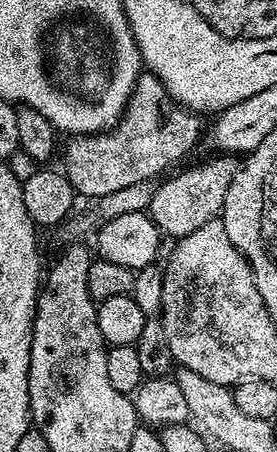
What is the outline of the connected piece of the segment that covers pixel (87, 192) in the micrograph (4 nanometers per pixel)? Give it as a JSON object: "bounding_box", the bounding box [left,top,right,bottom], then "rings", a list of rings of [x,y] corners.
{"bounding_box":[61,73,205,200],"rings":[[[140,73],[139,81],[135,83],[135,89],[131,92],[131,99],[123,109],[123,117],[116,126],[101,134],[80,134],[66,139],[67,155],[63,158],[63,166],[61,165],[62,173],[66,174],[76,195],[83,197],[84,194],[87,200],[109,196],[109,192],[121,192],[121,188],[129,188],[132,184],[151,182],[166,175],[171,170],[170,166],[177,165],[198,144],[199,138],[201,142],[201,135],[205,130],[203,122],[204,119],[200,115],[173,101],[167,94],[167,89],[155,79],[154,74]]]}

